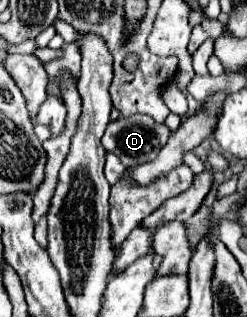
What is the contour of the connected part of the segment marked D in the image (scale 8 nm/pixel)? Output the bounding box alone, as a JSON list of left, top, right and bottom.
[101,115,169,167]

